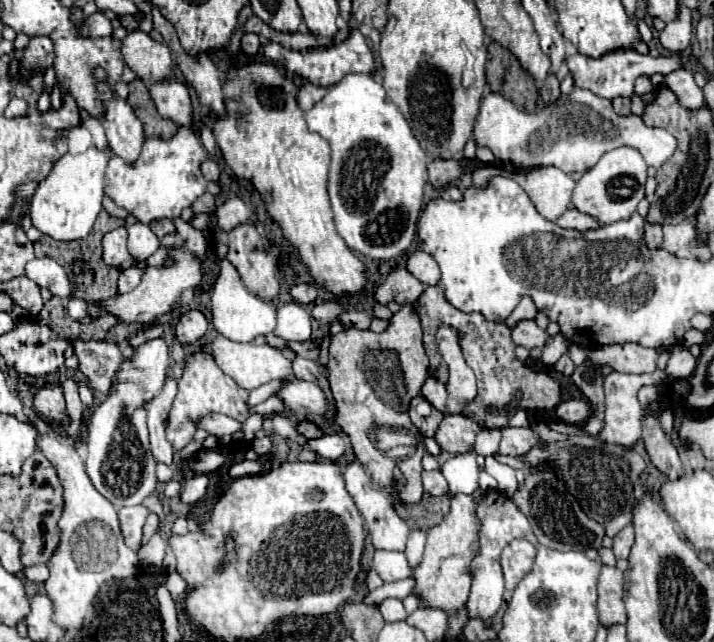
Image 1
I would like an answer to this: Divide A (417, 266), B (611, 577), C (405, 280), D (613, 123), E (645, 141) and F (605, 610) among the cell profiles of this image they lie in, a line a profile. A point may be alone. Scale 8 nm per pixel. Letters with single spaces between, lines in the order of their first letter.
A
B F
C
D E

